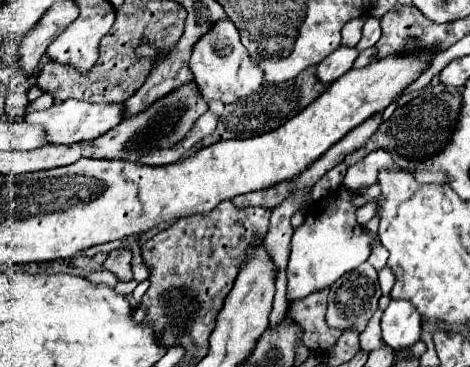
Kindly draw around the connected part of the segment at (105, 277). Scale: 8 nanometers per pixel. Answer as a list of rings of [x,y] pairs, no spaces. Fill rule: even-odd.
[[[107,271],[90,273],[88,276],[86,276],[86,279],[94,284],[106,284],[111,287],[114,287],[118,283],[117,278],[115,278],[113,274]]]

